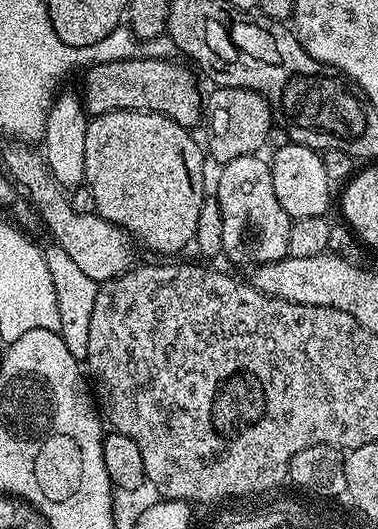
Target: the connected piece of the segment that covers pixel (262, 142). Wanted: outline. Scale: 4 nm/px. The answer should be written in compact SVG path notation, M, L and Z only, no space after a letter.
M216 86L213 89L213 94L206 98L206 126L208 122L208 146L206 142L206 150L209 155L212 154L217 158L217 163L223 164L229 162L230 160L238 160L238 156L246 156L247 154L255 154L257 152L263 151L265 147L268 146L268 134L274 129L274 115L272 112L272 106L269 104L267 98L263 98L256 90L247 90L246 88L230 88L229 86Z

